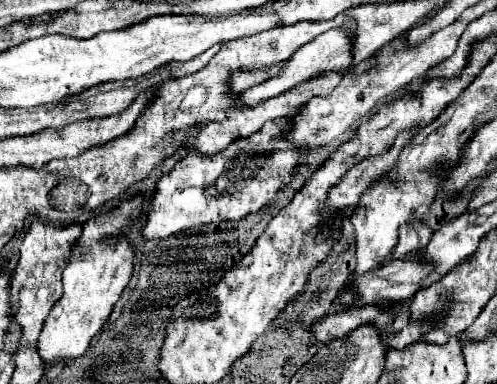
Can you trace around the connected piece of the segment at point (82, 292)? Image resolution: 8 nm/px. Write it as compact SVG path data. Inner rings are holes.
M132 200L132 202L122 202L118 208L114 208L110 212L92 216L84 224L82 236L80 236L82 250L78 250L72 256L70 264L64 268L64 276L62 276L64 294L54 304L54 308L50 310L44 326L42 326L40 338L38 338L38 354L40 354L42 362L46 362L50 366L56 366L56 364L72 364L76 358L80 358L88 350L90 340L98 334L98 330L102 328L102 324L108 320L108 316L110 316L116 300L120 298L122 290L126 288L126 284L128 284L128 280L132 276L132 258L134 258L134 252L130 248L130 242L124 236L118 236L118 232L122 228L122 224L126 224L132 218L138 218L138 214L140 214L140 200Z

